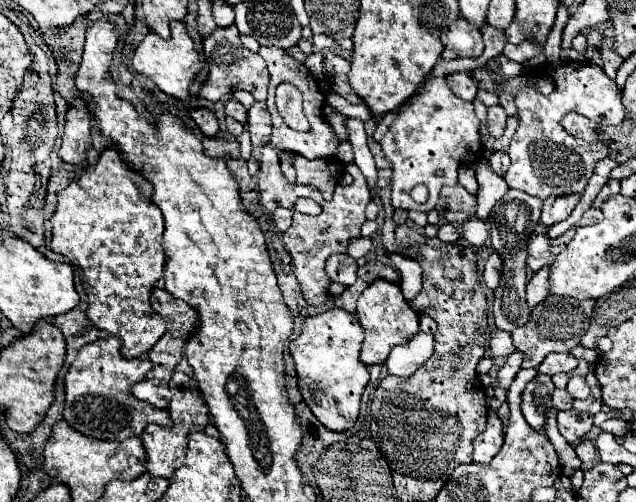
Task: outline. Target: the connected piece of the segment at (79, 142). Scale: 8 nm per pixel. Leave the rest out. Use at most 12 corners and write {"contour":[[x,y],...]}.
{"contour":[[67,111],[59,157],[79,165],[91,149],[91,115]]}

